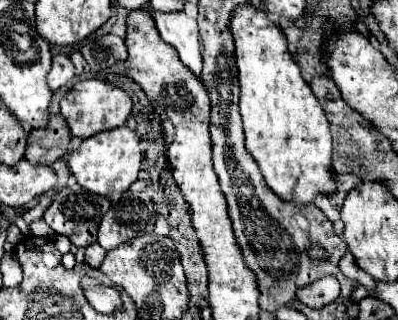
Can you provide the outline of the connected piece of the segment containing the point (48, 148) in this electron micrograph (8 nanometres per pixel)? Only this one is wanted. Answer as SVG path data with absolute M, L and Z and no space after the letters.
M65 87L53 93L53 103L49 105L49 127L43 127L41 131L31 131L27 137L25 159L33 165L51 165L67 151L71 131L59 111L59 101L63 93Z

